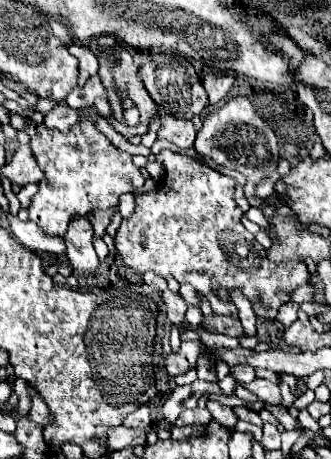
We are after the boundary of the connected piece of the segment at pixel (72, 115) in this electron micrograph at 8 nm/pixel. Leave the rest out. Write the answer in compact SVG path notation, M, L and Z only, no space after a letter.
M57 104L57 106L53 106L51 112L45 114L43 124L45 124L47 128L55 128L55 130L67 132L77 120L79 120L79 112L77 112L77 110L69 108L67 104Z

